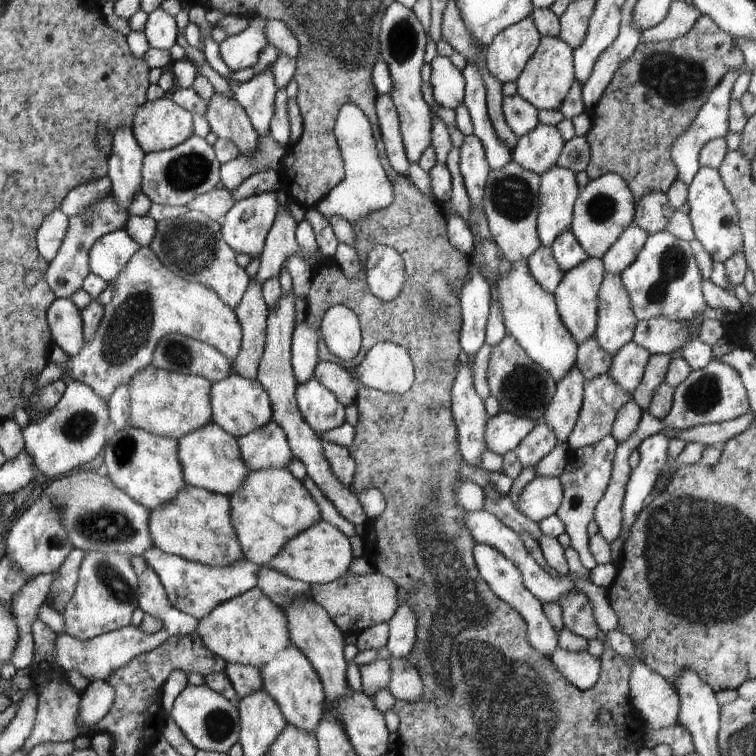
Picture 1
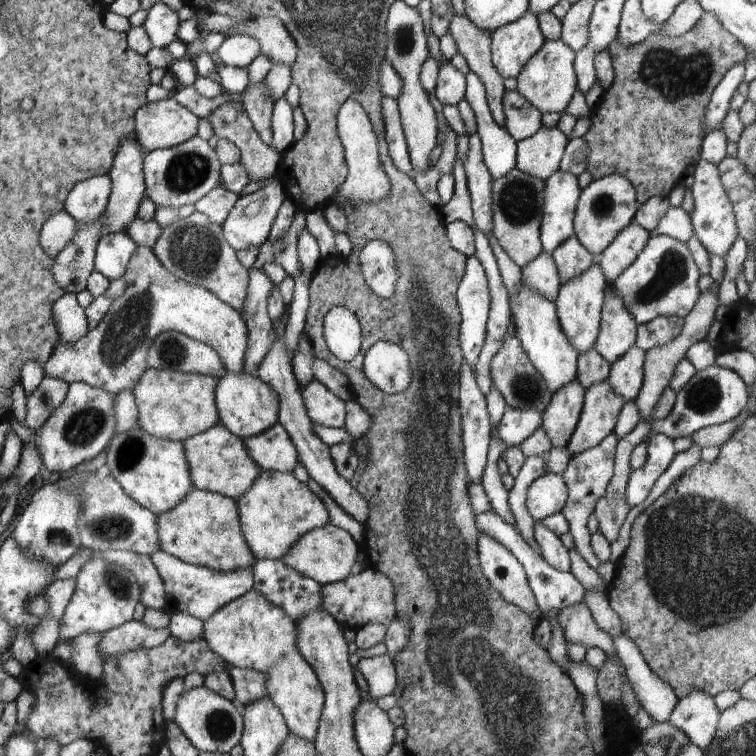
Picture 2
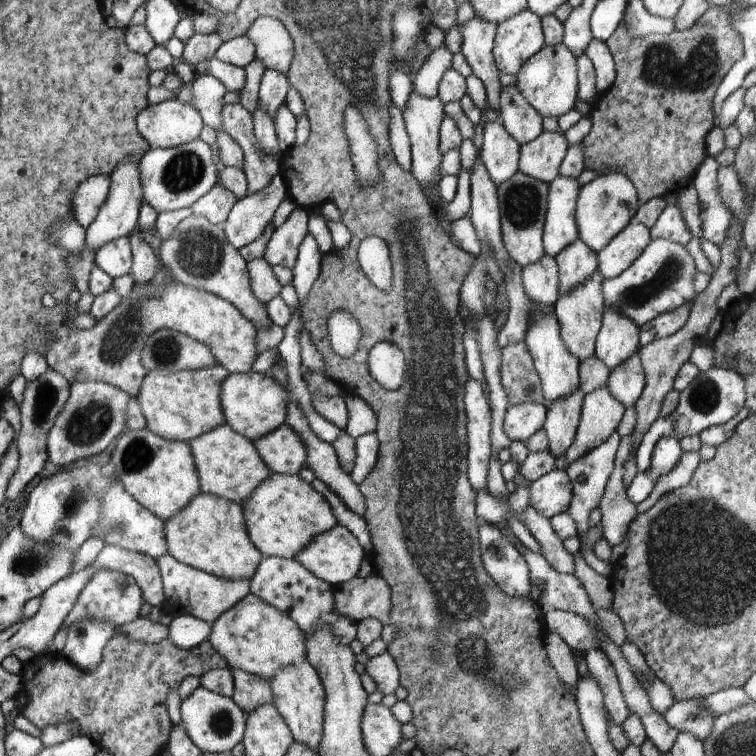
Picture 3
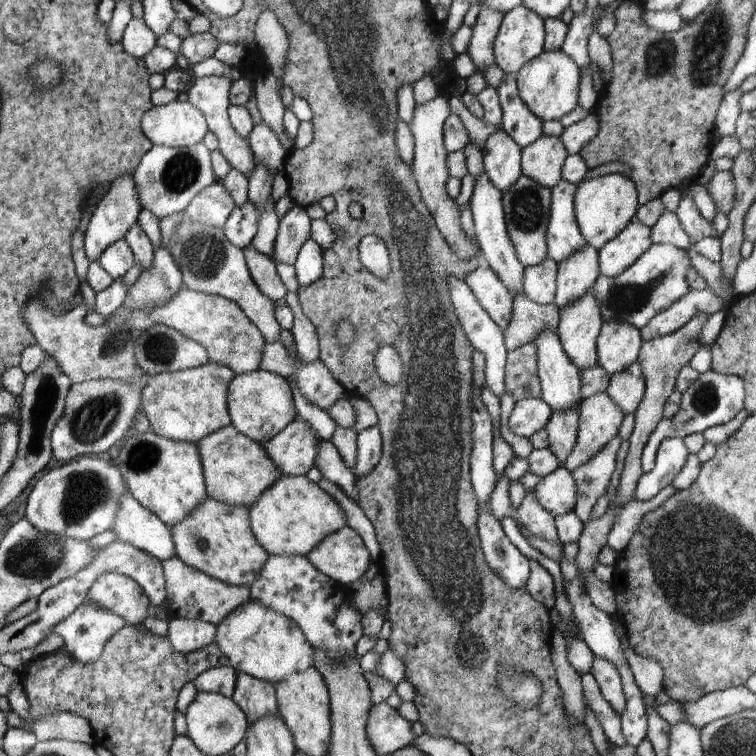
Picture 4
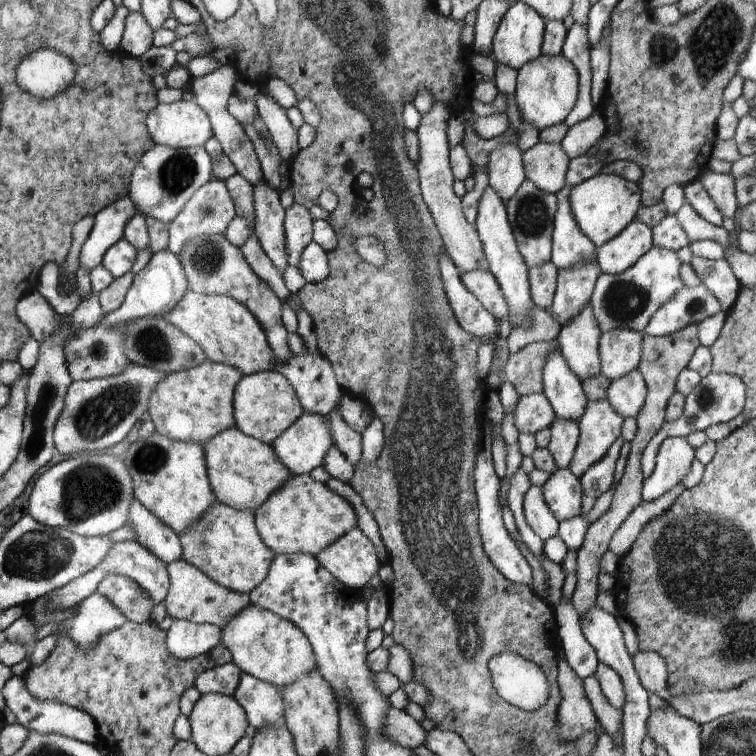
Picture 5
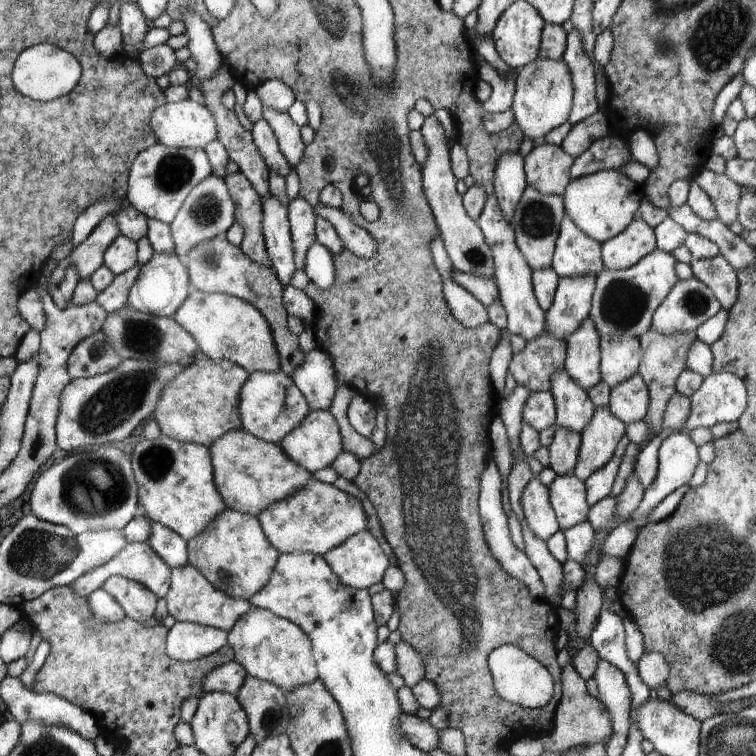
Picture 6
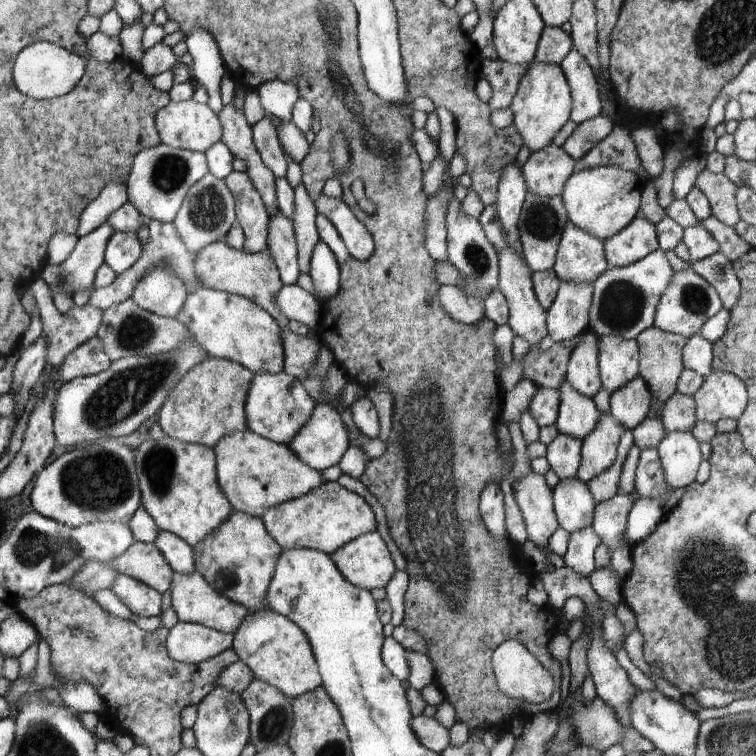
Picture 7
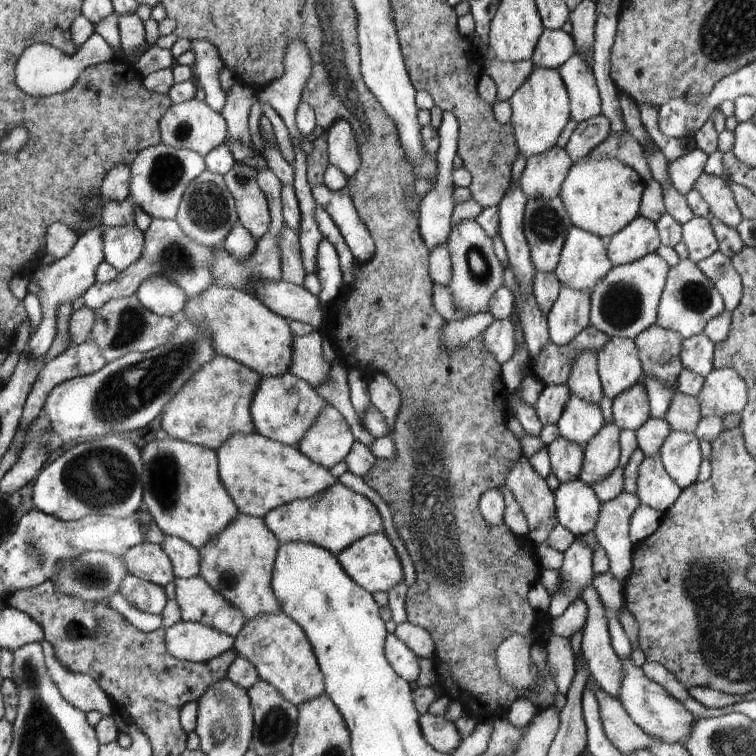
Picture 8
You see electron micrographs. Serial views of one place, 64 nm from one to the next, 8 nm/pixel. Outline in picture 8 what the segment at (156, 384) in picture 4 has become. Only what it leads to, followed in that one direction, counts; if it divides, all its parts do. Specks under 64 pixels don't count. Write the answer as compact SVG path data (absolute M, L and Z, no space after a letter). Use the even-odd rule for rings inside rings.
M224 354L214 356L166 404L162 414L163 432L166 432L168 437L214 451L234 434L246 435L256 432L250 404L260 384L260 378L262 376L258 372Z

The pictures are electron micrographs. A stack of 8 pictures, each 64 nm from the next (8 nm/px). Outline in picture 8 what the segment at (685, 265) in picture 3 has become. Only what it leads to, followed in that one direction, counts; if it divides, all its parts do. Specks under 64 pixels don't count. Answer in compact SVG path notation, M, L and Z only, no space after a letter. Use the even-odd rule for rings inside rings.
M648 254L631 264L614 266L592 290L589 324L610 338L634 340L657 324L658 308L670 266L658 256Z

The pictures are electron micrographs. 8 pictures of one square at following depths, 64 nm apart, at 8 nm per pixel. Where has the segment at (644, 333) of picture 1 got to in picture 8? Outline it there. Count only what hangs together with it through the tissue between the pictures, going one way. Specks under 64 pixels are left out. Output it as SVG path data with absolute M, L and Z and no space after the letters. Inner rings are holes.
M688 257L679 259L676 266L670 266L658 308L657 324L665 330L676 332L682 339L688 339L702 334L708 322L720 316L725 307L720 292L698 268L698 263Z

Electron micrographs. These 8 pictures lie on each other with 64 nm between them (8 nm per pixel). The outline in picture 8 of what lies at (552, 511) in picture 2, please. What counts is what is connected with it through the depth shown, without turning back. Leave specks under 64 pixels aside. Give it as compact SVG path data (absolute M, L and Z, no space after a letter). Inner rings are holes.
M578 479L561 483L553 494L557 523L576 537L582 537L596 528L602 502L591 486Z

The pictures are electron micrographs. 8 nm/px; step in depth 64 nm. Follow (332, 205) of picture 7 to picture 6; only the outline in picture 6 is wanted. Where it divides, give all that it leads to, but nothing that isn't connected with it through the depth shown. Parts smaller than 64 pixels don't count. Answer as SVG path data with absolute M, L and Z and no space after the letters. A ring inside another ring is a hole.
M317 202L313 207L316 217L324 218L336 230L338 236L348 252L360 259L370 259L376 254L376 242L364 228L360 228L342 208L330 208L322 202Z

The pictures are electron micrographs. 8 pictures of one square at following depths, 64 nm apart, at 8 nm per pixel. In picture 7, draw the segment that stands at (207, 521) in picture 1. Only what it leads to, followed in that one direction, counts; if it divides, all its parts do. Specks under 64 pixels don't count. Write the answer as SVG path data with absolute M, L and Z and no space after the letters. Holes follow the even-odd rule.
M232 511L216 530L212 530L192 550L196 571L220 596L244 606L249 614L270 610L264 604L264 596L272 581L281 549L268 534L260 517Z

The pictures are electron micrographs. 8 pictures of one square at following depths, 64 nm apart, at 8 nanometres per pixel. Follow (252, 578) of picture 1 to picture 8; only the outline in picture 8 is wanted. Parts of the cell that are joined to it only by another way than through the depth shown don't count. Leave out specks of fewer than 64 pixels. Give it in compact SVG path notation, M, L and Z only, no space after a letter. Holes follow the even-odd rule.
M202 576L176 582L176 602L184 621L197 622L234 639L239 636L247 620L236 606L212 589Z

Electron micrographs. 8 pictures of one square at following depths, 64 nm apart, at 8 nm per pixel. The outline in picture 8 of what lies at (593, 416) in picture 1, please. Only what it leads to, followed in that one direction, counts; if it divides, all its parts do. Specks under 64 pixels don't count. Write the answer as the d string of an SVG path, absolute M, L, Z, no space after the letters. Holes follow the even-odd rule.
M605 423L596 436L583 448L584 462L579 480L592 486L604 480L620 462L620 429L615 423Z

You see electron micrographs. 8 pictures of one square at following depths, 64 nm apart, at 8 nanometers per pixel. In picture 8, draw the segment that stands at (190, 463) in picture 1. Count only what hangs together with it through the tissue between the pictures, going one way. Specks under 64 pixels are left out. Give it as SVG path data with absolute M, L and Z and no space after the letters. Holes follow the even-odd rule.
M258 432L234 434L222 442L216 451L218 475L228 494L232 496L240 513L260 519L266 518L274 508L290 504L296 500L308 500L318 492L340 482L332 476L328 468L314 464L314 460L304 456L296 446L281 444L262 436Z

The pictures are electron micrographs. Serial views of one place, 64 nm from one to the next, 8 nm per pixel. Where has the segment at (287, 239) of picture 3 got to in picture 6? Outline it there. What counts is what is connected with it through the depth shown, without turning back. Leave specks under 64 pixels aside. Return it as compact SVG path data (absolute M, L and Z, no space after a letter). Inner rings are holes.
M300 194L288 204L287 214L292 248L294 248L294 264L296 264L296 270L304 270L307 250L316 243L315 221L317 217L312 204L308 204Z

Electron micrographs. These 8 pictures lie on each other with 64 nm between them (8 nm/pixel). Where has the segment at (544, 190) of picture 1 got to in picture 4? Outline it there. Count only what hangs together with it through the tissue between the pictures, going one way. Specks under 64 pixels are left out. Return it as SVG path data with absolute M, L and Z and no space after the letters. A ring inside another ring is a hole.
M560 179L551 188L549 223L546 231L547 256L557 264L588 245L575 217L574 197L577 185Z

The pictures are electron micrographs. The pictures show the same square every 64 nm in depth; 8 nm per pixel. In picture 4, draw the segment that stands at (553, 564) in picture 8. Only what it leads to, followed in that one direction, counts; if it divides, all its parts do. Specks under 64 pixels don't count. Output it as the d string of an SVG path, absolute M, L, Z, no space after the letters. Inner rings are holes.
M528 492L521 502L518 512L514 516L520 525L528 529L536 538L559 544L560 538L557 535L554 517L538 504L532 492Z

